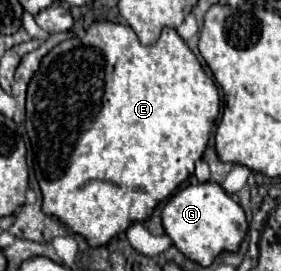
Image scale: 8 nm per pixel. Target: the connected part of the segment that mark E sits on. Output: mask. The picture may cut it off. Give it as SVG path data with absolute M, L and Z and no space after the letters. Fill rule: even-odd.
M94 21L88 29L86 35L80 37L70 37L62 43L58 43L44 59L40 61L40 67L36 75L32 77L32 83L28 85L28 99L26 99L26 133L32 143L32 153L34 153L34 175L38 179L38 185L42 189L42 211L46 215L58 217L64 221L74 233L86 237L88 245L100 247L106 245L112 237L118 233L126 231L132 223L136 221L146 221L154 207L164 199L170 197L194 171L194 165L198 159L202 159L202 153L208 145L210 133L216 125L220 113L220 95L214 85L214 81L206 75L202 69L200 61L196 55L190 51L190 47L184 43L184 39L176 33L172 27L164 27L160 39L154 45L140 45L136 33L132 27L122 25L122 23L112 23L112 21Z

